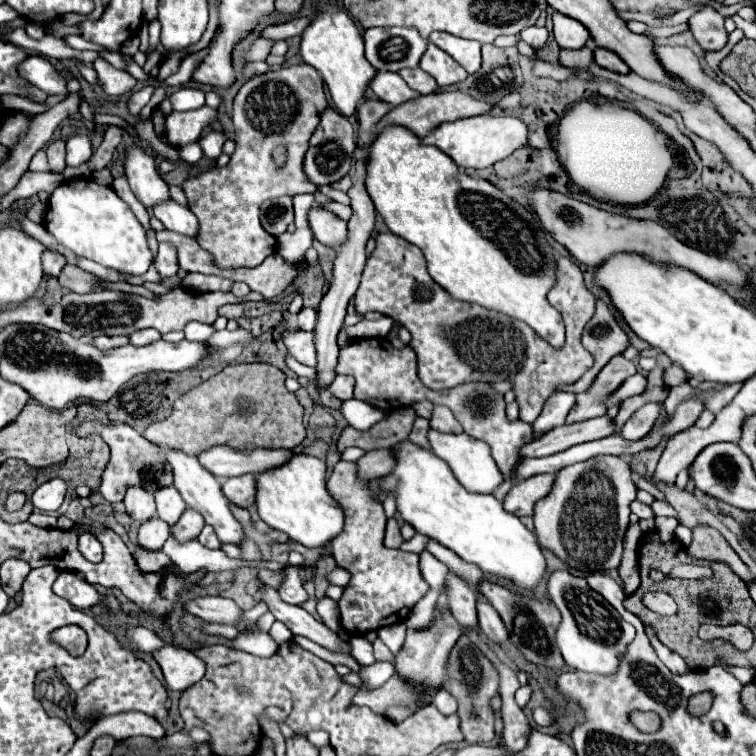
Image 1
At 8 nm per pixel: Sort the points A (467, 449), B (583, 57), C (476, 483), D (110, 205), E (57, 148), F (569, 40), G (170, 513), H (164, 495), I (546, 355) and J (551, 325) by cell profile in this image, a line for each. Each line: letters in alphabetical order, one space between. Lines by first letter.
A C
B
D
E
F
G H
I
J

